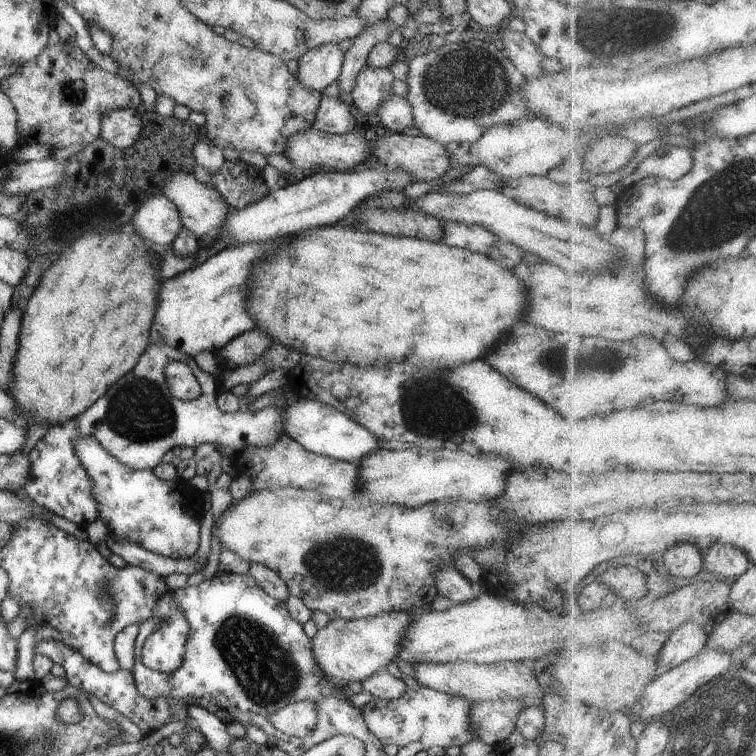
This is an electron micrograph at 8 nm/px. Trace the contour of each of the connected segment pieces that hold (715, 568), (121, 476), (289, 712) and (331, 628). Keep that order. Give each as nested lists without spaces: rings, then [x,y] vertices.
[[[715,542],[711,550],[706,553],[705,560],[708,571],[728,578],[739,579],[755,565],[744,549],[730,543]]]
[[[80,437],[75,441],[75,453],[88,473],[93,486],[93,498],[99,506],[99,519],[108,525],[109,532],[143,546],[150,552],[173,559],[192,558],[198,552],[200,542],[200,518],[204,512],[204,494],[192,488],[187,481],[177,477],[173,481],[160,480],[150,469],[139,471],[124,466],[109,455],[92,437]]]
[[[308,701],[291,702],[272,713],[269,722],[291,737],[305,737],[316,726],[316,705]]]
[[[431,606],[413,607],[408,611],[382,613],[365,619],[331,619],[319,628],[311,638],[311,647],[316,657],[321,675],[331,683],[346,687],[348,682],[362,682],[371,674],[382,668],[392,668],[393,661],[407,635],[408,625],[422,613],[429,611]]]

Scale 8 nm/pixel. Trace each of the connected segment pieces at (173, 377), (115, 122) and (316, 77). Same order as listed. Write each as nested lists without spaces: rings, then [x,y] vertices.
[[[174,361],[166,366],[163,375],[170,394],[177,399],[189,401],[198,398],[201,394],[201,386],[191,367]]]
[[[134,107],[108,109],[101,116],[99,138],[117,149],[128,149],[142,132],[142,119]]]
[[[337,43],[308,50],[297,60],[296,80],[306,88],[322,93],[326,86],[339,79],[344,55]]]

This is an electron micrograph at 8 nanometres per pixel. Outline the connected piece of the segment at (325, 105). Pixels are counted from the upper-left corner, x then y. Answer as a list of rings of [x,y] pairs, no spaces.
[[[322,96],[312,128],[335,135],[353,133],[356,119],[352,113],[351,103],[344,102],[343,97]]]

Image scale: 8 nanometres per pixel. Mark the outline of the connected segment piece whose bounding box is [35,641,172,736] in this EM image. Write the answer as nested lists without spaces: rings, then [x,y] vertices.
[[[38,641],[35,644],[35,656],[47,656],[52,662],[62,664],[67,673],[68,685],[76,687],[78,690],[86,691],[97,696],[106,706],[118,710],[120,714],[129,718],[140,728],[142,734],[146,736],[162,728],[171,722],[172,714],[170,706],[165,698],[149,699],[142,696],[135,685],[135,680],[131,672],[119,669],[115,673],[108,674],[100,670],[98,666],[86,660],[79,652],[76,652],[70,645],[58,641]]]

